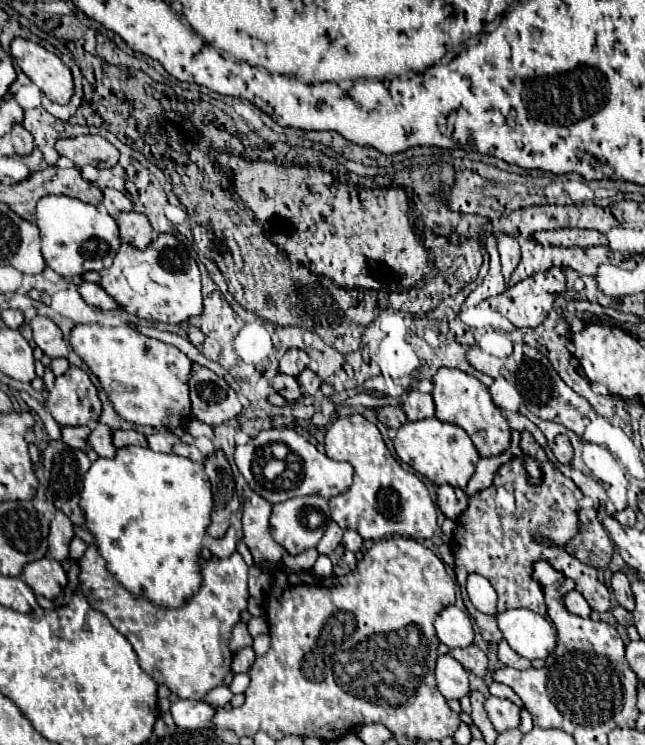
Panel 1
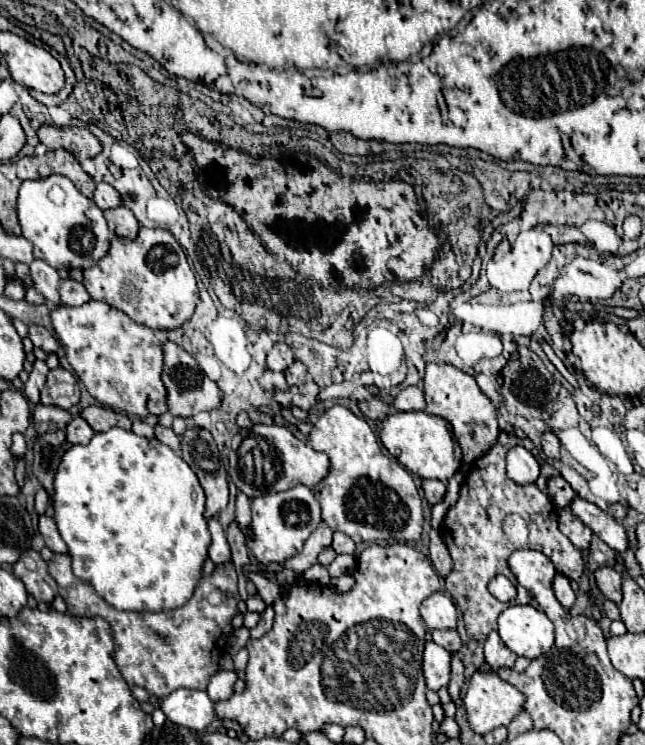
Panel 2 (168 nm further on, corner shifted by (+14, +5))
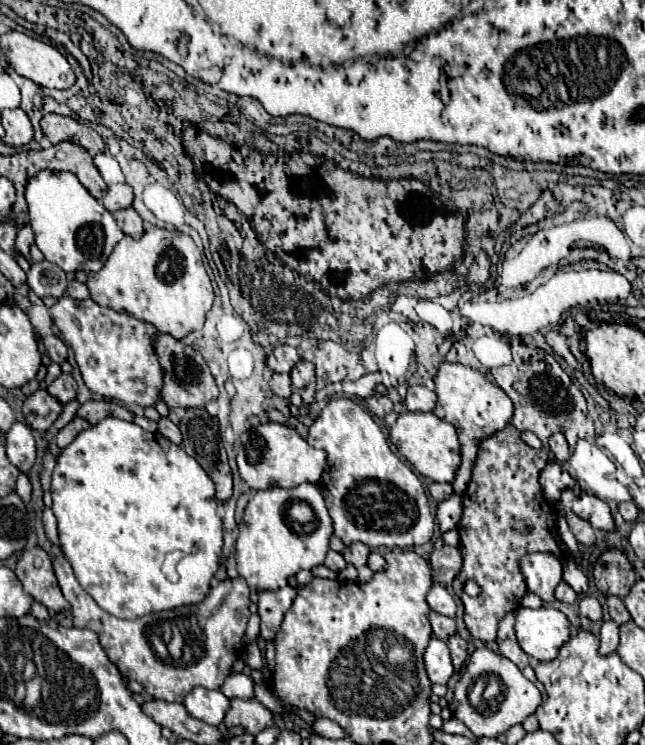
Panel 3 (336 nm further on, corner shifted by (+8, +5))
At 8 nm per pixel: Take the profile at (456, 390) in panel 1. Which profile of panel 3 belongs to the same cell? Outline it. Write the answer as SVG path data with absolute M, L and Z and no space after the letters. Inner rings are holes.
M442 362L438 368L438 376L434 378L434 384L436 384L436 394L438 394L438 404L436 404L434 414L438 418L450 422L458 434L462 462L460 462L460 468L456 470L452 488L456 494L462 494L464 488L468 486L468 480L472 474L472 464L476 460L480 440L502 430L512 420L514 404L500 386L496 386L482 372L478 372L470 366Z

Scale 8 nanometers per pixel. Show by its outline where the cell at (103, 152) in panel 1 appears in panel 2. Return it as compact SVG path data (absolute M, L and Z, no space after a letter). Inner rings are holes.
M42 126L38 130L38 138L48 150L64 148L70 154L74 154L78 160L80 158L94 158L102 152L102 144L98 142L98 138L88 128Z

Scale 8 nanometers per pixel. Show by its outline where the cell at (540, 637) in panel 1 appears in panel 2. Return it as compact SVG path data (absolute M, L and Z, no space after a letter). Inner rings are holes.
M508 606L498 616L502 642L518 656L534 660L554 644L554 626L548 616L534 606Z

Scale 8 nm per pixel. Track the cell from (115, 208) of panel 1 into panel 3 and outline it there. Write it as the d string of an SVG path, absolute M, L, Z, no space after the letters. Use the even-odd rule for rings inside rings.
M116 184L116 186L110 186L102 198L102 204L106 210L110 212L116 212L116 210L124 210L124 208L130 208L132 206L132 188L128 184Z

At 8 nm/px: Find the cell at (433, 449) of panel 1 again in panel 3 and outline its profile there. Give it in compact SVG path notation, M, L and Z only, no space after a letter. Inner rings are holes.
M404 412L398 416L390 430L390 440L398 446L400 454L412 464L412 468L434 482L452 482L454 472L460 466L460 446L452 424L440 420L432 412Z

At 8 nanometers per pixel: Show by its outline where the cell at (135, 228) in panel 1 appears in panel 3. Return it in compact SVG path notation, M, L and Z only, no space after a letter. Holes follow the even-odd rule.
M134 208L118 210L118 212L114 212L114 218L116 218L116 222L118 222L118 226L122 228L124 234L128 234L132 238L142 238L142 234L144 234L142 218Z

